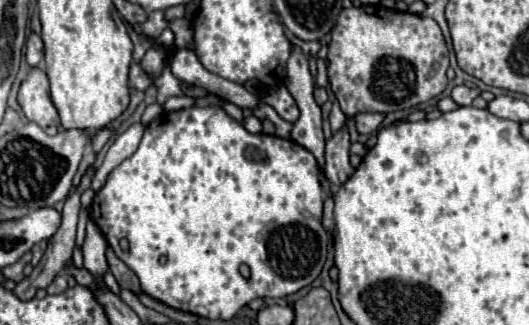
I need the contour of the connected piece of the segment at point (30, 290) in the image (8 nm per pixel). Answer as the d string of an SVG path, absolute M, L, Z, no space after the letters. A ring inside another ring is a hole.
M90 166L86 170L86 174L82 176L80 184L76 186L76 190L66 198L64 208L62 208L62 224L56 230L56 234L50 238L48 248L40 260L40 264L32 270L32 274L28 278L24 278L18 286L16 286L16 296L20 296L22 300L30 300L34 298L38 288L48 288L48 284L58 276L60 268L64 268L64 260L72 258L72 250L76 244L76 224L78 224L78 212L80 212L80 196L84 190L90 188L90 182L94 178L94 166Z

